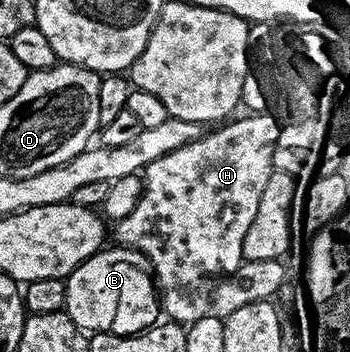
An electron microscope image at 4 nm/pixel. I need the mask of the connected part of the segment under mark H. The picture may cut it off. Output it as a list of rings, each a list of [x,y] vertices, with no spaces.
[[[251,112],[246,116],[248,118],[236,117],[218,128],[212,129],[215,130],[212,134],[211,131],[204,133],[203,137],[198,138],[193,144],[185,144],[185,148],[177,148],[177,152],[169,152],[165,156],[161,156],[161,160],[153,160],[153,164],[149,164],[147,169],[142,171],[143,195],[137,200],[137,208],[133,208],[133,212],[129,212],[129,216],[125,216],[121,221],[114,223],[115,238],[119,241],[116,243],[120,247],[130,248],[138,252],[142,257],[144,254],[148,258],[146,261],[153,271],[162,313],[170,321],[190,324],[201,320],[206,314],[211,313],[211,297],[215,291],[216,284],[222,278],[226,278],[227,275],[234,272],[244,262],[241,244],[245,244],[245,232],[249,232],[249,224],[253,224],[253,216],[257,216],[257,204],[261,200],[261,192],[264,190],[265,183],[268,182],[273,169],[271,165],[273,148],[277,148],[277,136],[281,129],[281,122],[278,122],[271,115],[271,112]]]

